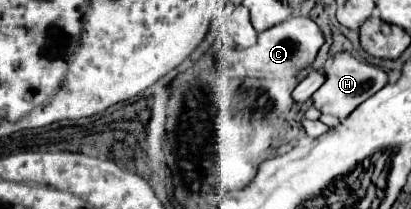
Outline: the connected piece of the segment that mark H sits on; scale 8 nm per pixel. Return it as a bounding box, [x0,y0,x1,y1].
[311,51,387,119]

